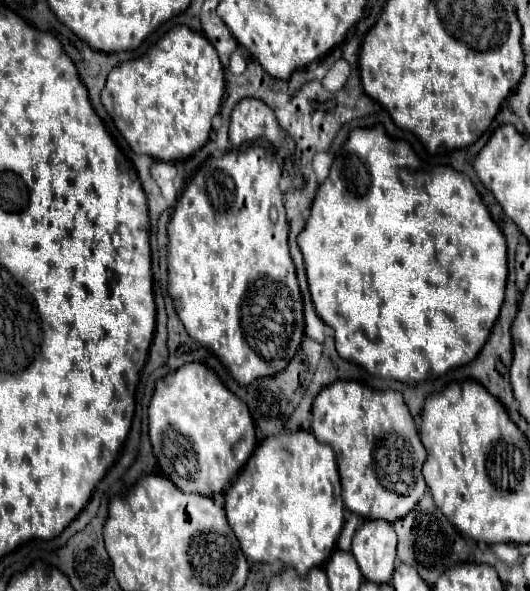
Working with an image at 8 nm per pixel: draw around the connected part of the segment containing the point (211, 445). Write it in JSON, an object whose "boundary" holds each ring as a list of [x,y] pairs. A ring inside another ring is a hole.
{"boundary":[[[201,362],[185,364],[169,372],[165,378],[157,380],[149,404],[149,440],[161,472],[171,478],[179,488],[205,496],[211,496],[213,492],[223,492],[233,476],[245,466],[257,444],[255,426],[247,404],[237,398],[211,368]]]}

